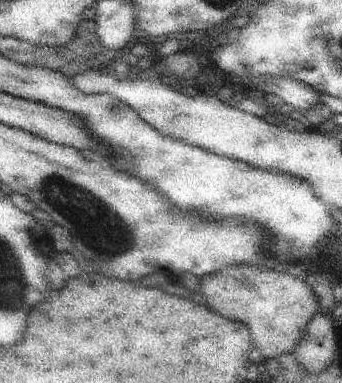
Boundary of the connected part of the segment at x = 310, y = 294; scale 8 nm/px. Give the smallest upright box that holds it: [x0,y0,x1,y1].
[201,265,319,361]

